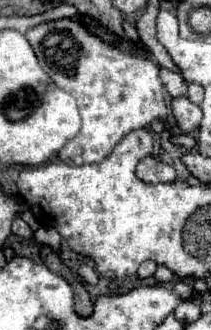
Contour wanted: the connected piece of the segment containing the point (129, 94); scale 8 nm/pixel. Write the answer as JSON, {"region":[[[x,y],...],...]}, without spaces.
{"region":[[[73,19],[41,23],[27,31],[27,41],[31,43],[43,71],[57,87],[71,93],[79,105],[83,125],[81,131],[57,153],[63,163],[99,163],[127,133],[143,129],[155,119],[163,121],[167,129],[169,108],[159,79],[159,67],[153,61],[121,53],[99,37],[87,33],[85,27]]]}

